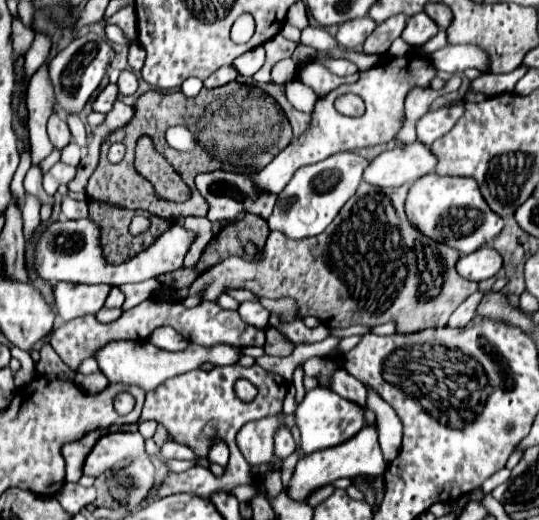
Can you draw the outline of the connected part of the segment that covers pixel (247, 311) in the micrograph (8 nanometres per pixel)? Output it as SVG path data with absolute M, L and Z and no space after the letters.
M245 301L239 305L237 313L247 321L249 325L259 325L261 329L269 327L269 311L259 301Z

